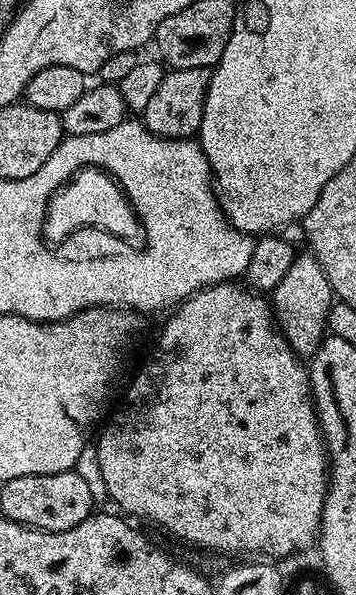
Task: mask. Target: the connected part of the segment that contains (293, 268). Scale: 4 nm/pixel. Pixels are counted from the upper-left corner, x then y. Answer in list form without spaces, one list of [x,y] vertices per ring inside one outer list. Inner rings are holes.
[[[298,253],[283,280],[271,291],[271,305],[277,329],[289,341],[289,347],[296,352],[298,358],[309,360],[317,353],[327,334],[329,309],[334,301],[335,295],[327,280],[327,272],[323,272],[312,254]]]

